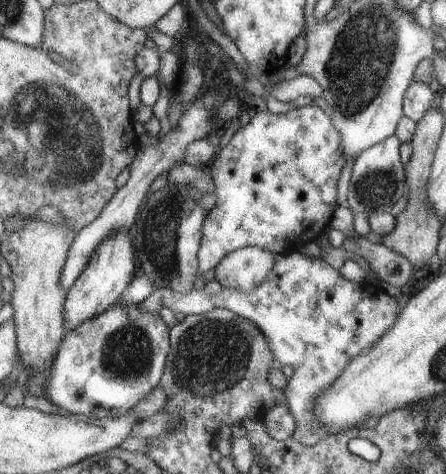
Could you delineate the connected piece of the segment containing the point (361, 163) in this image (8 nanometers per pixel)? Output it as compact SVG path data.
M396 134L376 143L369 149L364 149L355 160L348 187L349 209L353 213L390 212L394 204L406 194L407 166L400 160L400 144L402 141Z

